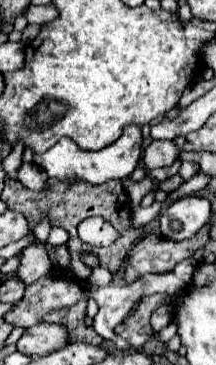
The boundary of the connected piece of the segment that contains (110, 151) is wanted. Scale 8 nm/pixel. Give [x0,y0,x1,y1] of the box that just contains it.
[34,126,142,184]

